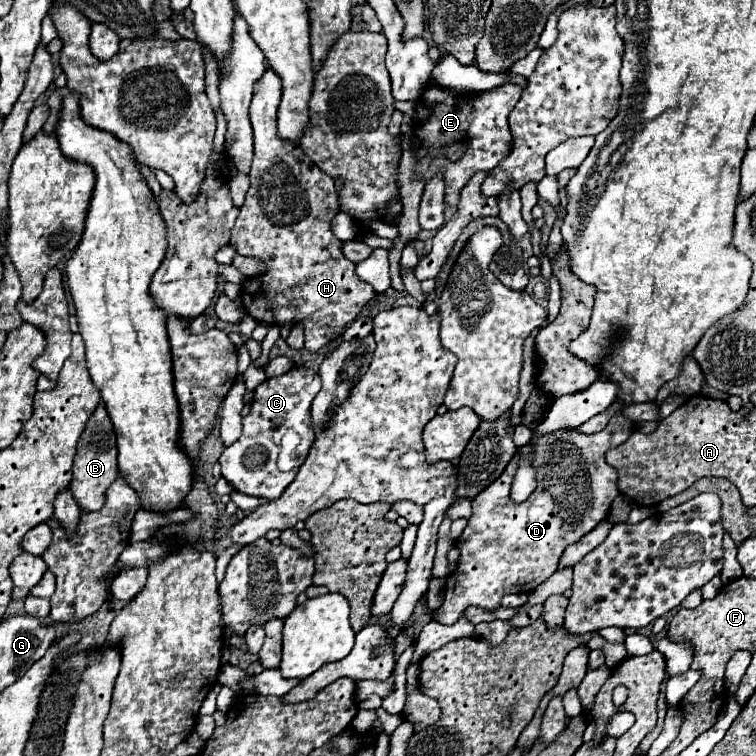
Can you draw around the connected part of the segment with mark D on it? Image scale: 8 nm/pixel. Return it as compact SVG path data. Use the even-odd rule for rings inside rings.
M620 413L620 415L614 415L608 421L608 425L598 433L588 435L588 433L580 433L578 429L568 429L568 431L554 431L546 437L536 437L534 469L536 469L538 487L522 505L510 501L510 485L518 469L518 453L516 453L514 461L510 461L510 465L504 469L498 481L494 481L494 485L490 485L488 489L478 493L478 497L472 499L472 517L462 537L458 537L456 541L456 547L460 551L458 565L456 565L456 571L450 573L446 579L444 603L436 611L436 621L444 625L452 625L460 619L462 611L468 605L476 605L486 611L496 611L500 607L500 599L506 593L530 593L542 581L546 581L558 569L558 561L564 549L580 541L608 515L610 505L620 491L616 487L616 479L618 479L616 469L612 469L604 461L604 453L612 447L622 445L630 437L632 429L634 429L632 421Z

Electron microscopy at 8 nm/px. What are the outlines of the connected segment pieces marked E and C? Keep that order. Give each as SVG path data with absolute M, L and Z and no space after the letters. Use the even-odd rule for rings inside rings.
M430 83L420 97L422 105L430 111L430 115L428 119L422 119L416 127L416 135L426 155L416 161L414 179L420 179L426 183L430 181L430 177L442 173L446 183L444 205L456 207L460 203L460 191L468 185L468 181L478 171L494 169L510 153L508 145L512 141L512 135L508 129L508 115L518 103L520 95L522 95L522 89L514 83L500 85L488 91L468 91L468 93L458 93L456 89ZM452 145L460 145L464 149L460 159L456 161L450 161L444 153Z
M292 367L288 373L280 377L266 379L260 383L254 391L252 399L252 409L250 413L242 419L242 435L238 441L228 445L220 457L222 465L222 477L240 493L250 495L250 497L266 497L266 499L278 499L282 491L294 481L298 467L304 463L312 443L314 443L314 433L310 429L310 403L320 391L320 377L312 369L304 367ZM294 429L302 441L294 449L294 467L290 471L278 469L278 453L280 453L280 441L282 435Z

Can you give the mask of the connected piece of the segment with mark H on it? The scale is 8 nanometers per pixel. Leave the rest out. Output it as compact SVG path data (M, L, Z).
M268 67L264 75L254 83L254 97L250 105L250 121L254 129L254 161L250 169L250 189L246 193L246 203L240 207L240 215L234 223L230 243L236 245L240 255L258 257L268 267L264 275L260 275L258 279L248 279L242 285L240 297L248 315L268 325L302 323L306 335L304 347L308 351L318 351L330 339L336 339L344 333L346 325L352 323L362 311L362 307L376 297L376 291L372 289L372 285L358 279L354 263L348 261L340 251L342 241L336 239L330 231L330 221L340 211L334 179L322 173L322 169L318 169L318 165L314 165L298 145L282 141L276 133L276 111L280 95L282 79Z

